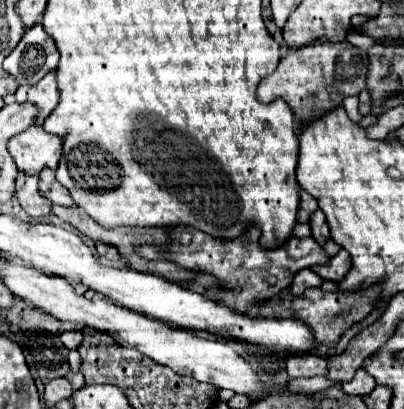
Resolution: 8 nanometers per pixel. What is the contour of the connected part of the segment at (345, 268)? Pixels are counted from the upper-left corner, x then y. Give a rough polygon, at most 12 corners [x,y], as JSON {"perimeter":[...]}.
{"perimeter":[[339,250],[329,264],[313,266],[323,280],[339,282],[351,268],[351,256]]}

